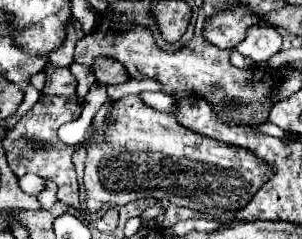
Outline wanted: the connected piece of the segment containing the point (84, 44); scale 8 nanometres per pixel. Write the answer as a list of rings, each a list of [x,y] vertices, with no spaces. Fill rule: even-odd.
[[[100,20],[94,34],[84,36],[76,44],[74,62],[80,64],[92,64],[100,56],[114,58],[122,62],[130,74],[130,78],[144,80],[152,78],[164,84],[162,92],[172,94],[174,98],[184,96],[204,96],[212,108],[218,112],[220,120],[224,122],[236,122],[236,124],[262,124],[268,118],[270,104],[266,100],[270,88],[278,82],[278,76],[270,70],[242,70],[236,68],[230,62],[230,50],[220,50],[202,36],[192,36],[188,44],[184,44],[178,52],[162,52],[160,46],[156,46],[156,40],[150,32],[150,28],[136,26],[136,24],[124,24],[116,20]],[[212,84],[220,84],[222,90],[210,92],[208,88]]]

